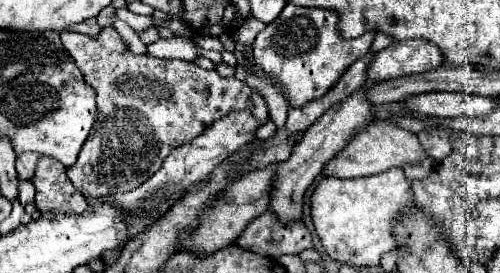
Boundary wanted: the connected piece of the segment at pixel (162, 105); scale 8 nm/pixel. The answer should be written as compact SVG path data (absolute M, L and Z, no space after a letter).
M104 27L96 37L84 33L62 31L60 39L66 51L74 57L86 83L96 91L98 117L78 155L78 161L68 167L68 177L74 187L88 199L98 199L116 193L128 193L152 177L170 151L196 135L200 135L216 119L230 111L244 109L248 105L250 87L244 81L220 77L216 71L202 69L200 65L184 59L156 59L152 55L136 55L122 43L120 33L114 27Z

